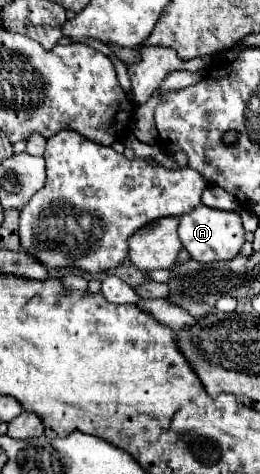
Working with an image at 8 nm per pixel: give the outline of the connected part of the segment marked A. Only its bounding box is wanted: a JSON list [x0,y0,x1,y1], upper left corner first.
[178,205,244,263]

